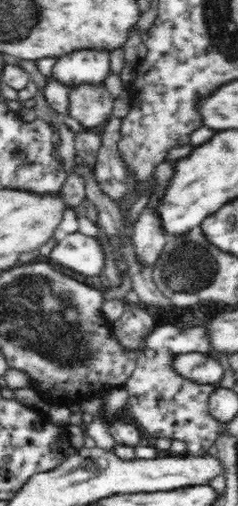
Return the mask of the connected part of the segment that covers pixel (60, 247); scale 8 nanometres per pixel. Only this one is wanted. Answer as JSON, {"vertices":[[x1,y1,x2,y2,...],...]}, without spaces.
{"vertices":[[80,232,60,234,48,261,89,276,101,275,104,269,101,244]]}

